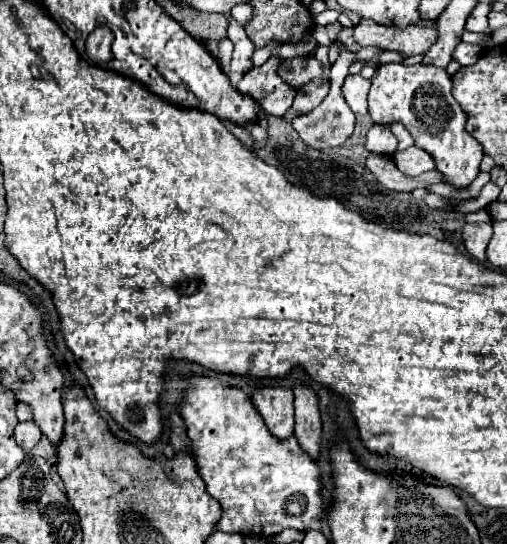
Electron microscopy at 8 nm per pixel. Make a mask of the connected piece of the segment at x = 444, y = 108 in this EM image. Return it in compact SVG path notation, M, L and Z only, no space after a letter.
M381 64L377 74L371 78L369 90L369 114L373 122L393 124L401 122L411 136L415 138L415 146L427 150L437 158L437 170L445 176L449 184L459 188L469 186L479 174L479 164L483 158L481 144L465 130L467 114L455 102L451 94L451 76L447 70L425 64Z

